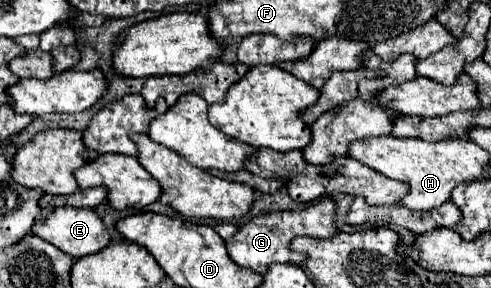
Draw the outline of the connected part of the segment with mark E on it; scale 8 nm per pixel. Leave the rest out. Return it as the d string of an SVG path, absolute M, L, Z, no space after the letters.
M69 206L55 208L45 220L33 224L31 232L35 236L39 236L41 240L57 246L61 252L65 252L73 258L95 254L95 252L103 250L109 244L109 232L103 226L101 218L93 210L87 210L87 208L69 208Z

